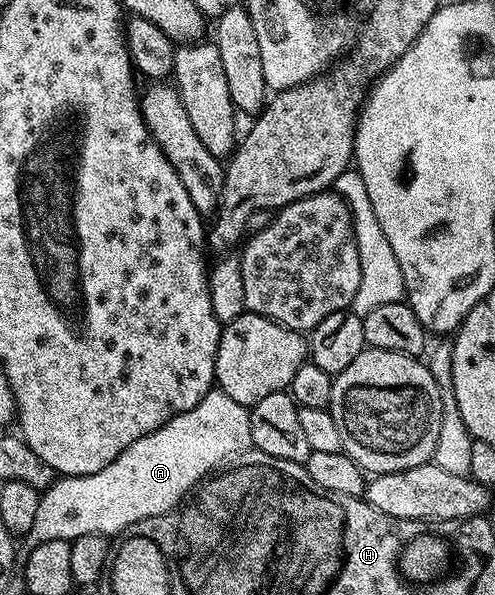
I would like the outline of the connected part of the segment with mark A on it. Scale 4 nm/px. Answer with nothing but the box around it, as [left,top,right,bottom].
[16,391,251,567]

